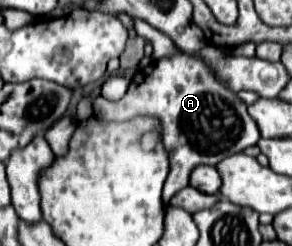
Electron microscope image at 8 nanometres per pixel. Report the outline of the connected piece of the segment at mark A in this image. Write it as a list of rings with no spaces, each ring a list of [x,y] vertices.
[[[185,54],[157,60],[153,62],[153,66],[139,70],[121,100],[109,102],[99,96],[93,102],[93,110],[95,116],[103,120],[123,122],[133,116],[145,114],[157,116],[161,120],[163,144],[171,160],[171,172],[163,188],[165,204],[177,190],[189,186],[189,174],[195,166],[215,166],[223,158],[255,146],[261,136],[255,120],[247,114],[247,108],[237,98],[237,94],[221,86],[215,80],[213,72],[201,60],[191,56],[187,58]]]

